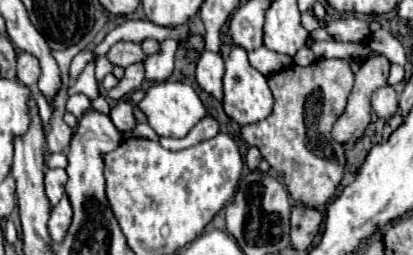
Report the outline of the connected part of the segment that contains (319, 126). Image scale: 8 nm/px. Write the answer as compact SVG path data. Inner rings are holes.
M319 59L309 67L291 65L271 75L269 87L275 97L273 113L241 127L241 135L249 145L259 147L263 159L275 171L283 173L287 191L297 203L313 209L323 207L335 197L345 173L345 143L331 137L331 127L345 111L347 95L353 87L353 71L343 59Z

